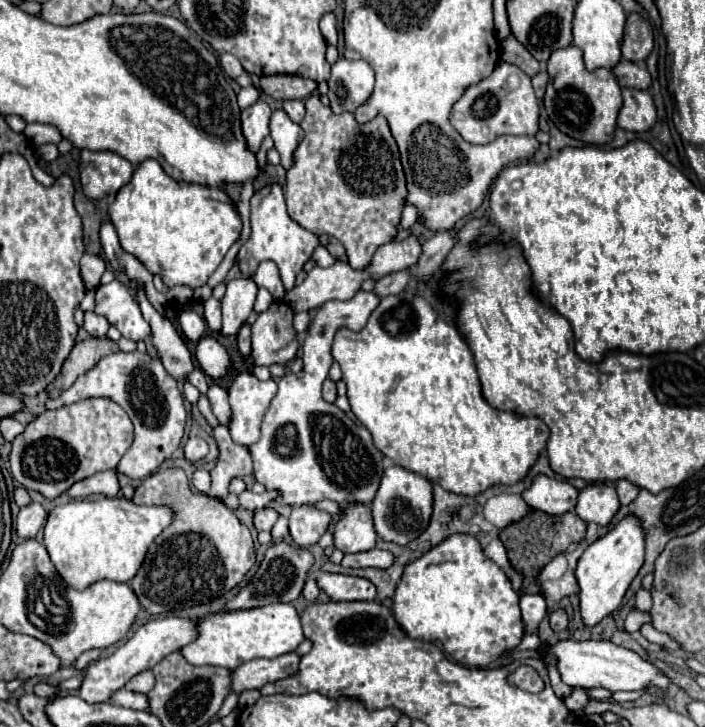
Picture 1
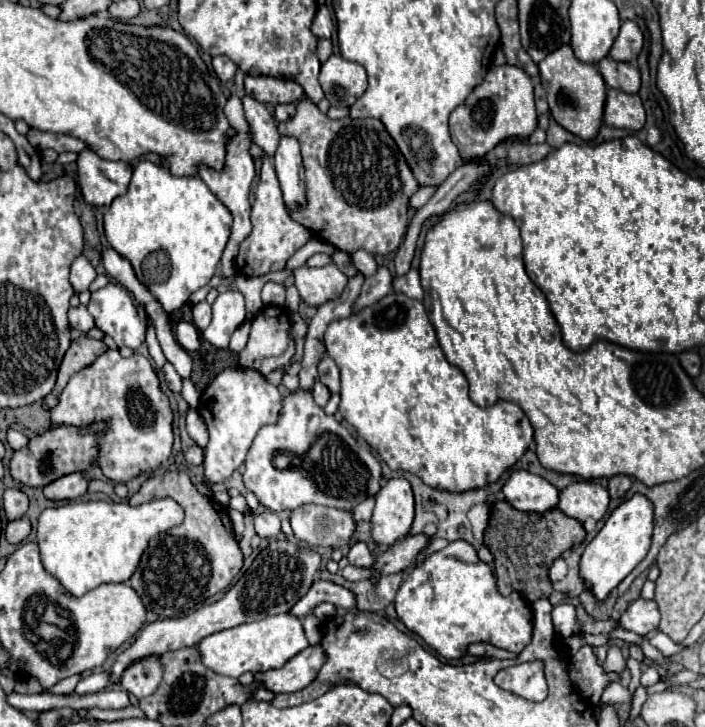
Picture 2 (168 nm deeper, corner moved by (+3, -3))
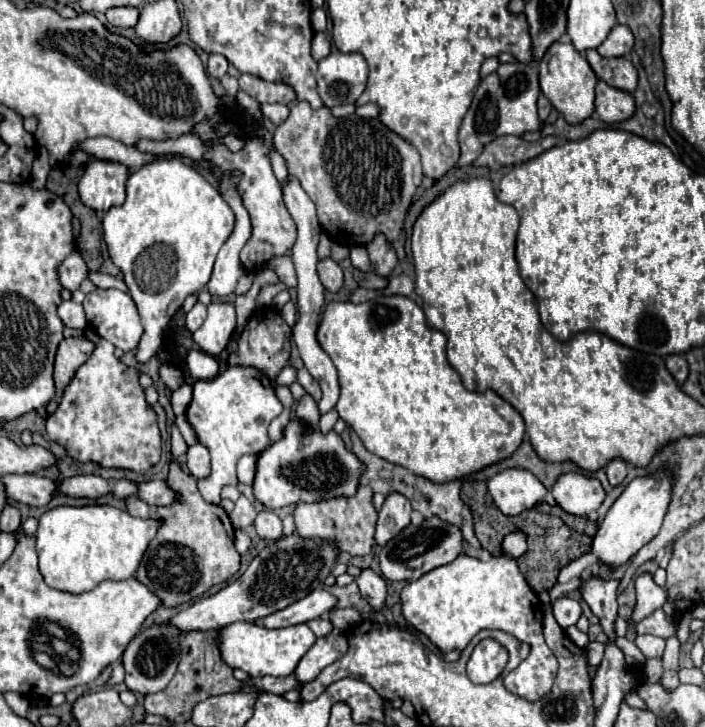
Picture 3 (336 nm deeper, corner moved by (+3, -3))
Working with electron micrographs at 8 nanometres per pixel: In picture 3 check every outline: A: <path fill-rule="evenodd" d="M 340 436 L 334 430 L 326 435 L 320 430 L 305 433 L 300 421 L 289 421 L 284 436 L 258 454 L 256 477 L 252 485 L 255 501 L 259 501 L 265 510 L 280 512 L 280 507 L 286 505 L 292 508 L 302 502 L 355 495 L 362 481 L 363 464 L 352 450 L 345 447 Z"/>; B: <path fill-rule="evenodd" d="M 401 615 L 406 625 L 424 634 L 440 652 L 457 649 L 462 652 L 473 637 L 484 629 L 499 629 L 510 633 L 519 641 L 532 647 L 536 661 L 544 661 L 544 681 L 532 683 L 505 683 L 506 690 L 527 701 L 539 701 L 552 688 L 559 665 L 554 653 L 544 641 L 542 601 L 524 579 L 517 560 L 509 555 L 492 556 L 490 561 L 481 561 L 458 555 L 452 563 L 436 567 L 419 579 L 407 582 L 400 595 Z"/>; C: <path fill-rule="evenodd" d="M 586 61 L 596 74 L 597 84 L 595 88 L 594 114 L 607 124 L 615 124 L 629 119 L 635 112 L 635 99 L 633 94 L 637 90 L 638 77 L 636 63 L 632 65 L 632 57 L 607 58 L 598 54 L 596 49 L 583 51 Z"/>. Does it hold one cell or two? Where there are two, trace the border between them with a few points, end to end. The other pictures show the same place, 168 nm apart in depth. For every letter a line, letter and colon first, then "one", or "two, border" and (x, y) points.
A: one
B: one
C: two, border (597, 80), (601, 78), (612, 86), (632, 94)

